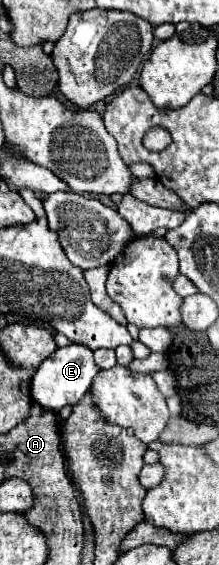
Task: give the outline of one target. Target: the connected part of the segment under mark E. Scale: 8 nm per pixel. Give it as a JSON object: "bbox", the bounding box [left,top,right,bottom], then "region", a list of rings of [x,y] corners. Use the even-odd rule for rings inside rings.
{"bbox":[31,343,101,413],"region":[[[75,343],[67,347],[59,347],[51,357],[47,357],[39,365],[37,375],[31,381],[33,401],[37,401],[43,407],[43,411],[51,411],[51,413],[61,411],[65,405],[75,405],[89,391],[97,371],[101,369],[93,361],[93,351],[89,347]]]}

